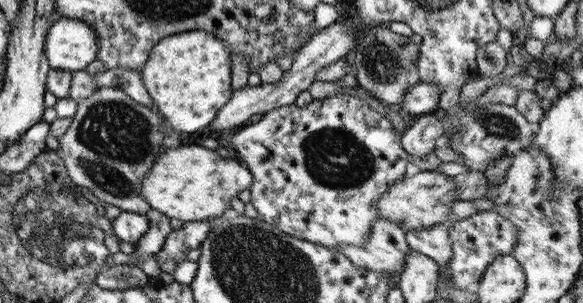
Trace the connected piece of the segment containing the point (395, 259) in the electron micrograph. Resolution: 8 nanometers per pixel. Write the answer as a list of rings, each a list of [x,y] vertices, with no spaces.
[[[378,218],[362,247],[340,245],[334,250],[355,267],[376,274],[386,272],[395,279],[410,248],[406,245],[404,231],[396,223]]]

